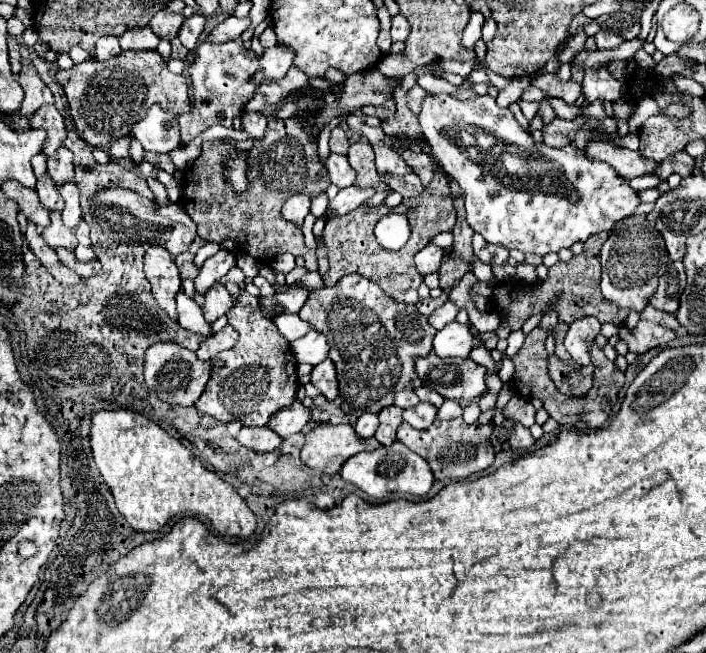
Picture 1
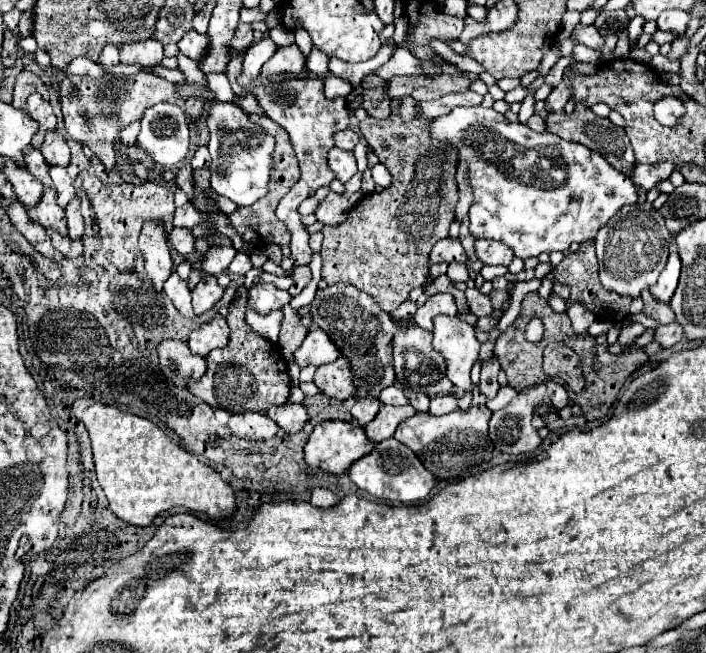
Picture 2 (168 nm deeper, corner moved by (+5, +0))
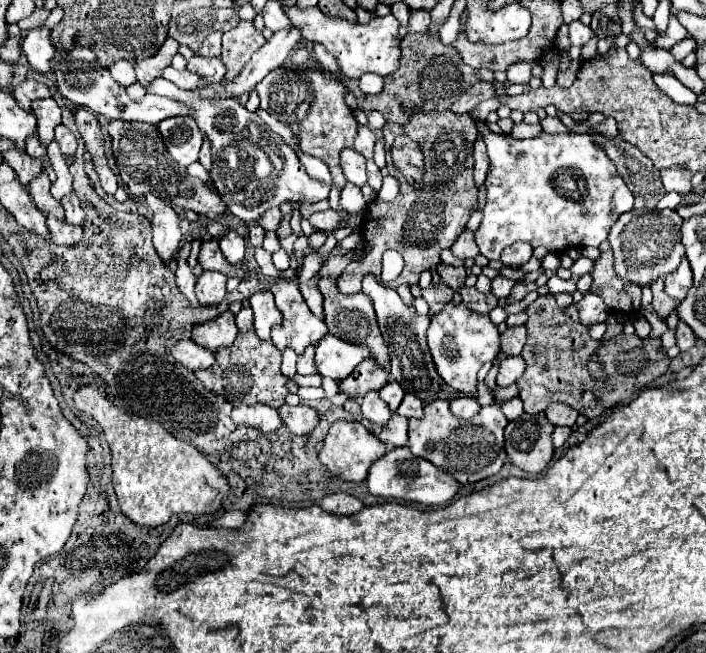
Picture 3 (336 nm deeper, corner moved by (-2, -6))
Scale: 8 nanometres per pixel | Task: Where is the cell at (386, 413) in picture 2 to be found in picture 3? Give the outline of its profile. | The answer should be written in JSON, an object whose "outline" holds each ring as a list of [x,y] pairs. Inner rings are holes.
{"outline":[[[393,413],[389,423],[381,429],[377,437],[387,445],[395,445],[395,447],[405,445],[407,443],[407,419],[403,415]]]}

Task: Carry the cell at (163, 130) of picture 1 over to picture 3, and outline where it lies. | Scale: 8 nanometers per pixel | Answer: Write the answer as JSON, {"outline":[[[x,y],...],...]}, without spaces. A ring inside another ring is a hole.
{"outline":[[[169,117],[157,125],[161,139],[165,139],[165,147],[169,147],[169,155],[183,167],[197,161],[203,135],[193,117]]]}

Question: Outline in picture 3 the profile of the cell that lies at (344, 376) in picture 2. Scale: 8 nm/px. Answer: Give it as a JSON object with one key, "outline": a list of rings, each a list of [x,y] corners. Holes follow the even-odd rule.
{"outline":[[[365,359],[357,365],[353,375],[339,381],[339,391],[349,397],[363,397],[369,391],[379,391],[389,381],[389,371],[381,369],[373,359]]]}

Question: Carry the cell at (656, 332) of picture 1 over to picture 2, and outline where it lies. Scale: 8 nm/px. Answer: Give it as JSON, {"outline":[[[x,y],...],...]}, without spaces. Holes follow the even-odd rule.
{"outline":[[[674,321],[674,323],[668,323],[668,325],[660,325],[656,329],[656,341],[664,347],[664,349],[670,349],[674,347],[680,339],[684,337],[684,331],[682,327]]]}

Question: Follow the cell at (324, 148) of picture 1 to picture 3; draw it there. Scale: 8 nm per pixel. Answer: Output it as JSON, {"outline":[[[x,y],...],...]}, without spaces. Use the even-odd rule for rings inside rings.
{"outline":[[[161,77],[145,85],[145,91],[173,97],[193,107],[193,119],[197,121],[199,129],[211,139],[213,151],[213,167],[209,171],[211,181],[221,199],[227,203],[229,211],[237,215],[241,221],[253,221],[267,209],[279,207],[283,201],[315,203],[329,197],[331,185],[311,179],[305,167],[299,163],[293,149],[281,139],[281,135],[273,133],[267,123],[263,123],[255,113],[241,107],[239,101],[201,99],[197,89],[183,91],[175,87],[171,81]]]}

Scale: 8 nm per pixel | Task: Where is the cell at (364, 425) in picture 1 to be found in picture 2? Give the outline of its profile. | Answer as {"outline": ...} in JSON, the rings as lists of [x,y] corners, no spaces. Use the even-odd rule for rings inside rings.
{"outline":[[[358,397],[354,407],[352,407],[352,417],[358,421],[360,427],[364,427],[378,415],[378,409],[380,409],[378,399],[374,399],[374,397]]]}

